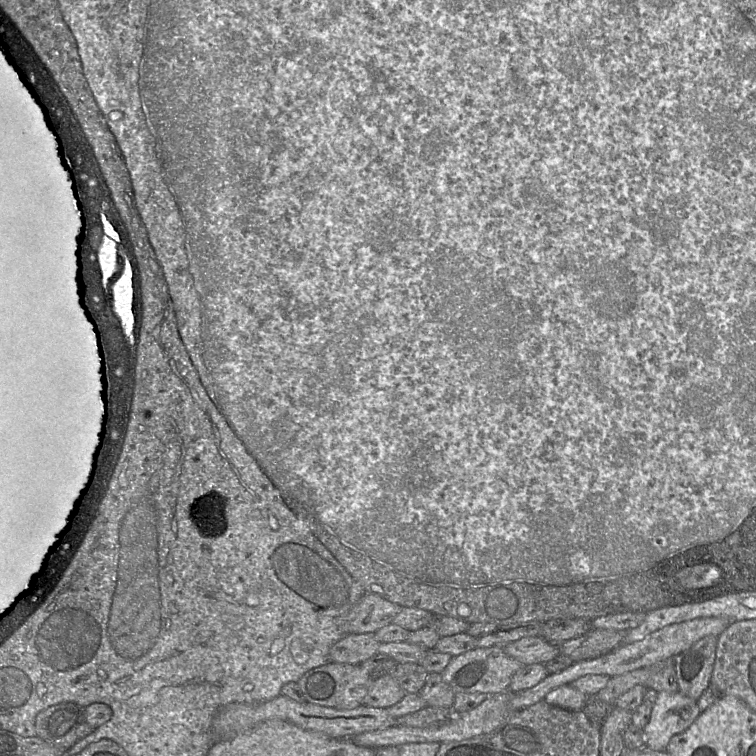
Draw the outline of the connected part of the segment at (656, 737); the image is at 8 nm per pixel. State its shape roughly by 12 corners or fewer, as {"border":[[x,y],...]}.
{"border":[[658,692],[645,745],[665,751],[700,714],[681,692]]}

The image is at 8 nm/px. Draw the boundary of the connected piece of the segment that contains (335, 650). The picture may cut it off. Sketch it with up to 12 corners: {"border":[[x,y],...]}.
{"border":[[374,633],[343,635],[329,662],[360,665],[378,653]]}

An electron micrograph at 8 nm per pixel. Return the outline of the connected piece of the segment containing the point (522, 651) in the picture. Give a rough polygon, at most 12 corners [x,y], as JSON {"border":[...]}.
{"border":[[541,636],[523,637],[502,647],[523,665],[545,664],[559,646]]}

